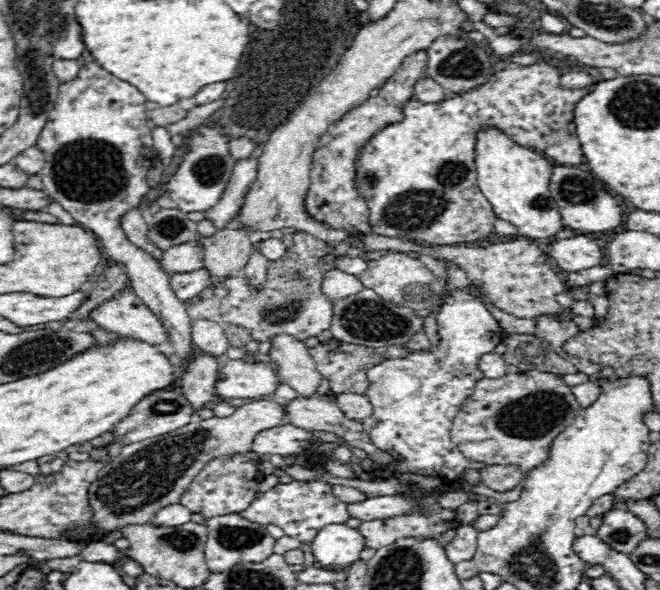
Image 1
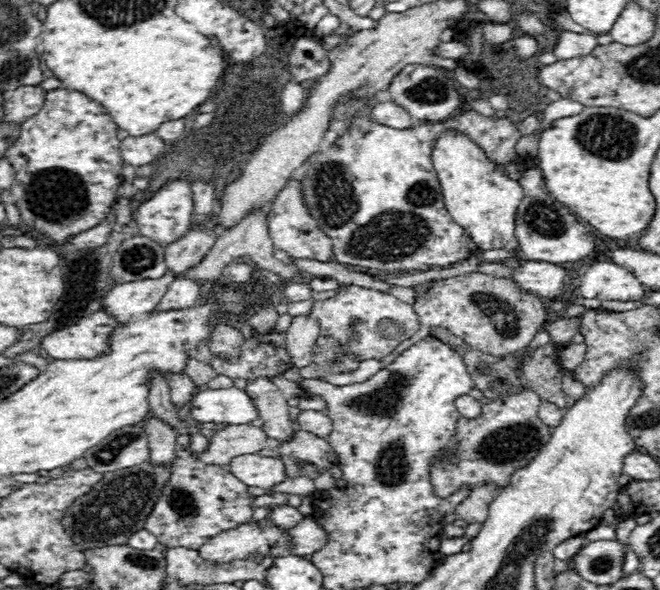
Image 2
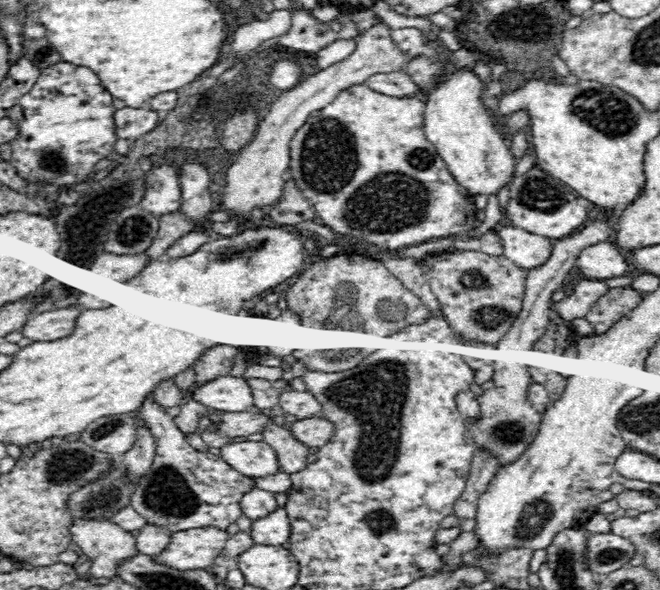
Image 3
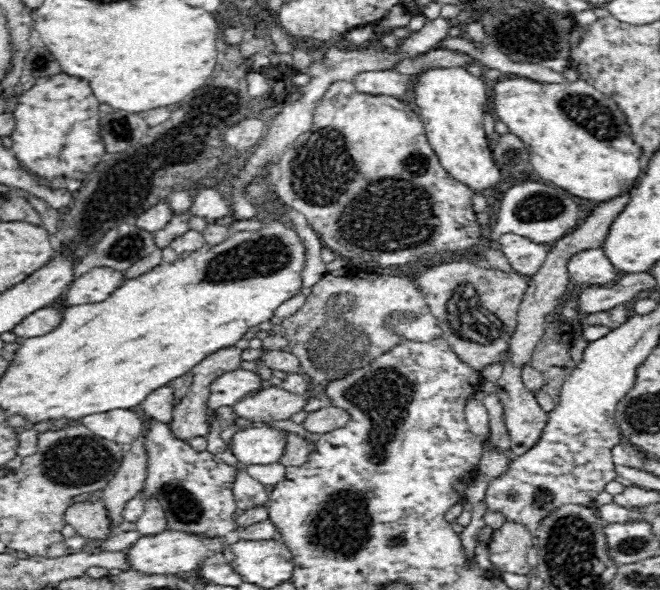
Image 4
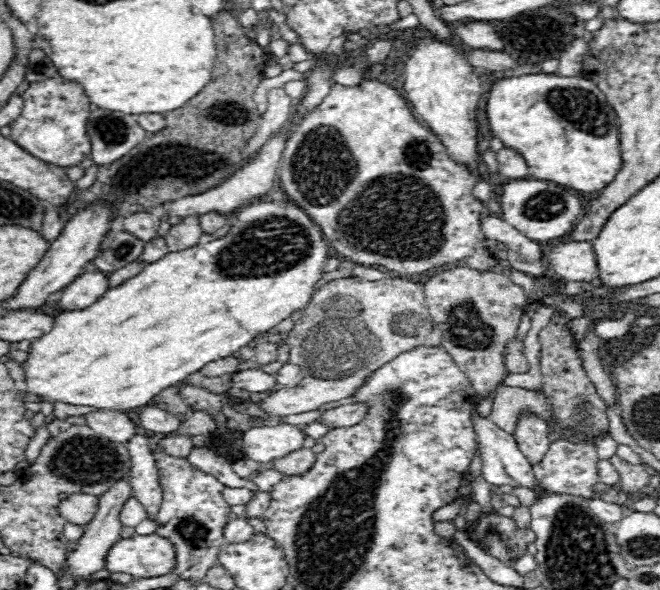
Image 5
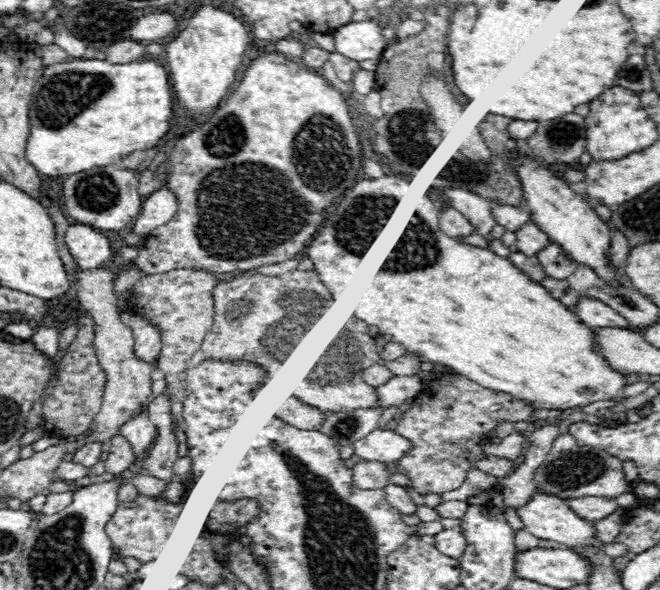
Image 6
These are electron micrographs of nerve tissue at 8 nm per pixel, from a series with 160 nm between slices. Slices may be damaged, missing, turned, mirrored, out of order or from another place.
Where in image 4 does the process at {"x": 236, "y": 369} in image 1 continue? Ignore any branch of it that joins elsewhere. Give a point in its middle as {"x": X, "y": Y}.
{"x": 230, "y": 388}

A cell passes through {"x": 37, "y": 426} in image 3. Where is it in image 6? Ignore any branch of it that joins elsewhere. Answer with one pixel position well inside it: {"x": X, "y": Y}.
{"x": 459, "y": 306}

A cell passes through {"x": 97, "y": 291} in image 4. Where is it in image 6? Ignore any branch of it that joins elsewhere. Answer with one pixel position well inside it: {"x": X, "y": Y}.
{"x": 591, "y": 312}

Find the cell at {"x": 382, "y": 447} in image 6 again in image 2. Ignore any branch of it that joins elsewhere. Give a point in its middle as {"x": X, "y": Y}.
{"x": 256, "y": 470}

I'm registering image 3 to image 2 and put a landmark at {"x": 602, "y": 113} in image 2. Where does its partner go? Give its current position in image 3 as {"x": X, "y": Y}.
{"x": 603, "y": 89}

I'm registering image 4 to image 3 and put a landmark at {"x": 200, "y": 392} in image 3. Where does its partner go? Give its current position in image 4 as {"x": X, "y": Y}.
{"x": 202, "y": 381}

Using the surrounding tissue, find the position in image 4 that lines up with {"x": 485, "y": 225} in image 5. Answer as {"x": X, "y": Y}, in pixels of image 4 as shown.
{"x": 485, "y": 225}

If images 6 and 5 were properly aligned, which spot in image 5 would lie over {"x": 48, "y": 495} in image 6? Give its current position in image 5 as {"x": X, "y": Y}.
{"x": 604, "y": 500}

